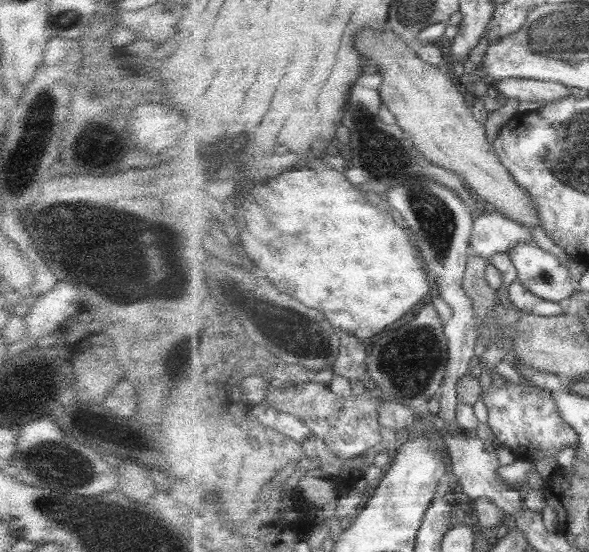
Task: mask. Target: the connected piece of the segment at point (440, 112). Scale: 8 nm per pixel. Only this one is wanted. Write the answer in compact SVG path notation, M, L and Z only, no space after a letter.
M373 27L363 29L363 33L359 35L359 52L363 52L363 56L367 56L367 64L375 62L381 68L380 75L384 82L380 92L384 104L395 114L398 125L412 135L415 146L421 150L428 160L460 176L470 191L477 193L481 199L487 201L488 205L494 205L496 211L505 214L509 219L520 222L530 230L535 227L542 227L543 220L540 219L534 197L531 197L530 193L515 181L510 170L502 164L501 157L498 152L495 152L493 144L487 138L485 124L481 124L475 118L473 108L467 104L469 96L465 96L461 92L461 88L457 84L453 84L453 78L449 74L441 72L441 68L437 65L421 59L415 48L410 48L405 43L405 39L391 27L387 30L383 29L383 31L377 31Z

